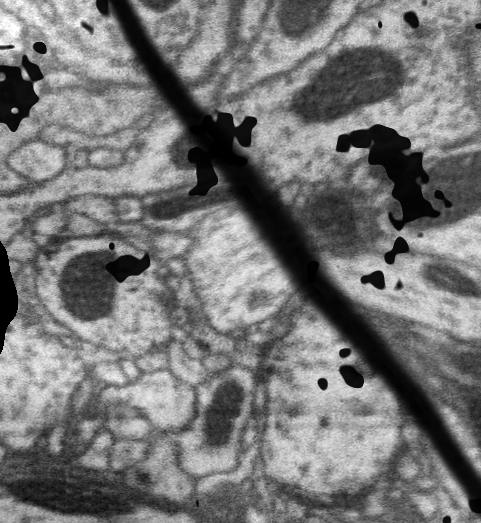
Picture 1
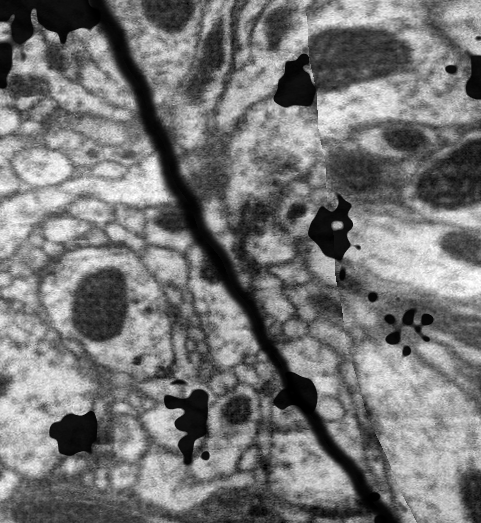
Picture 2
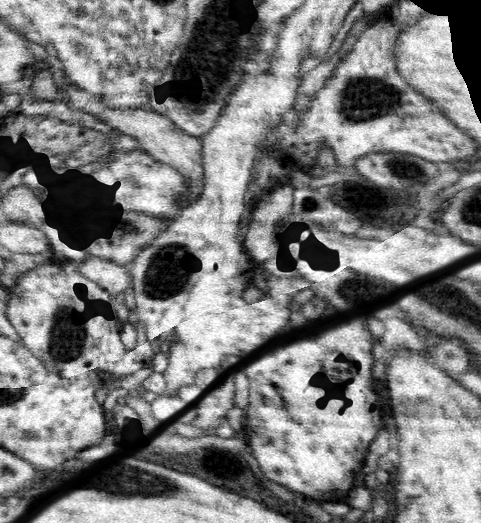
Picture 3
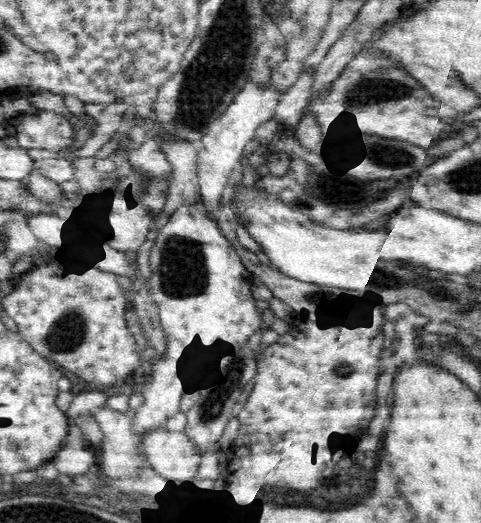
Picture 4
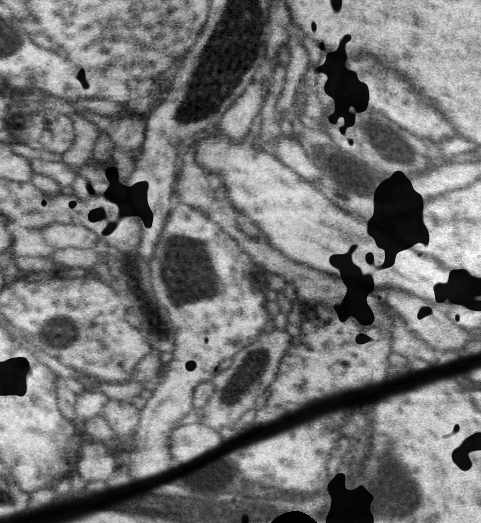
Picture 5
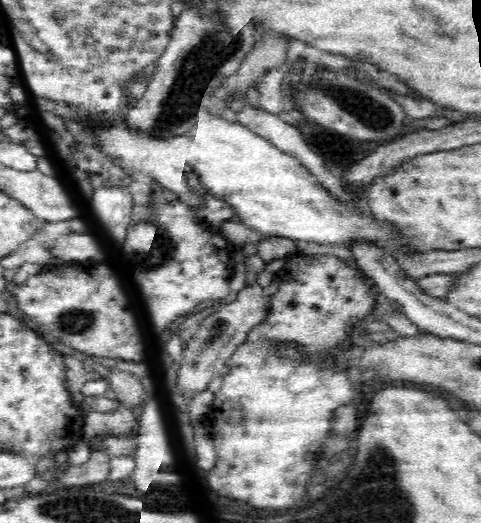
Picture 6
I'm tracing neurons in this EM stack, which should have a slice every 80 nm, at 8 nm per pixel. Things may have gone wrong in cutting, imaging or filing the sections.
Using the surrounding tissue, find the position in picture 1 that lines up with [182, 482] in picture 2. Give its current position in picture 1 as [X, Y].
[181, 463]

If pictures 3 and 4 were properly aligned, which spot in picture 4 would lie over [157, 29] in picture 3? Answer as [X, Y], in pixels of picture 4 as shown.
[172, 38]

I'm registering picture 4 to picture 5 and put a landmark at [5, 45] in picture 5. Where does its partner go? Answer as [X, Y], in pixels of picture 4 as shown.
[4, 50]

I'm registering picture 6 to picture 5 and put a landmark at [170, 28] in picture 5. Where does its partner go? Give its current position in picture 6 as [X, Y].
[139, 45]

